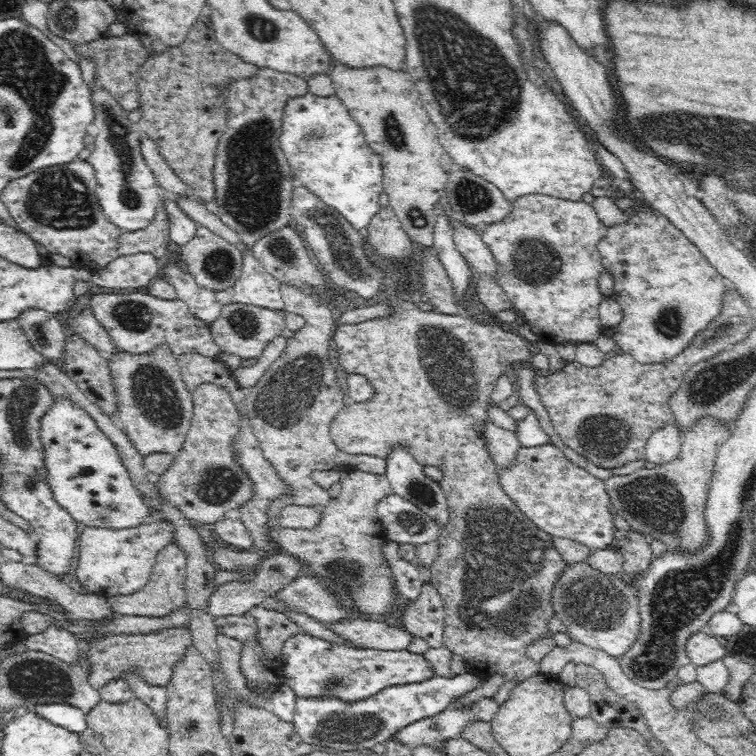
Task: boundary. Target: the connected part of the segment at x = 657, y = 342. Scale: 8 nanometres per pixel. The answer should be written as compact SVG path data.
M640 202L628 211L623 223L611 224L606 236L597 244L601 263L613 278L612 297L621 305L622 320L615 327L613 339L624 353L642 364L656 364L679 355L690 341L704 330L722 308L722 296L729 293L724 276L704 257L695 245L662 211Z

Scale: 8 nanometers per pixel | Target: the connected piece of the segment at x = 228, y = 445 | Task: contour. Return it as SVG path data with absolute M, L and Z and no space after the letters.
M207 382L193 391L194 418L181 450L175 455L170 468L154 478L159 496L190 521L202 524L216 524L229 510L236 510L256 498L250 478L242 476L237 462L234 462L233 448L240 433L240 424L234 424L234 403L230 402L230 392L226 387Z

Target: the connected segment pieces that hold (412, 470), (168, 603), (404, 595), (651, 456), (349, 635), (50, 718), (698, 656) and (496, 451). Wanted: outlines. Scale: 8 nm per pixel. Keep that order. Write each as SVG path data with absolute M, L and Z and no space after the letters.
M394 445L393 449L384 458L386 462L385 475L387 482L390 483L394 494L409 500L415 504L422 512L426 513L440 529L444 528L449 521L447 512L446 493L438 482L430 480L423 472L421 463L410 453L406 445Z
M172 544L157 554L150 580L139 592L128 595L115 595L108 598L109 607L117 616L149 616L161 617L172 613L176 608L186 606L187 594L185 580L187 578L187 557L182 548Z
M386 539L380 550L386 565L392 570L399 594L398 604L404 604L408 600L417 600L425 590L426 584L419 578L416 566L399 557L400 544Z
M676 424L664 425L650 435L645 446L645 460L662 465L678 457L681 448L682 432Z
M358 618L339 620L324 624L341 640L348 645L362 649L374 649L378 651L408 649L413 634L402 625L395 627L386 625L383 619Z
M51 702L50 704L38 704L32 710L40 718L59 727L64 727L68 731L81 733L88 730L86 713L82 712L82 709L74 708L72 705Z
M705 629L690 635L686 647L689 659L696 667L724 659L726 656L726 649L717 637L710 635Z
M493 422L482 424L480 432L498 468L509 467L521 447L517 436L512 431L504 430Z

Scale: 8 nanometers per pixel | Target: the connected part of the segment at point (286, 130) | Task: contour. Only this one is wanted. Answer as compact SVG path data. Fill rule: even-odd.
M312 93L290 97L283 108L284 119L280 133L280 147L292 167L297 184L308 188L328 206L339 210L353 228L365 230L380 212L380 192L384 184L380 155L366 142L362 127L353 120L345 104L337 97L318 97Z

